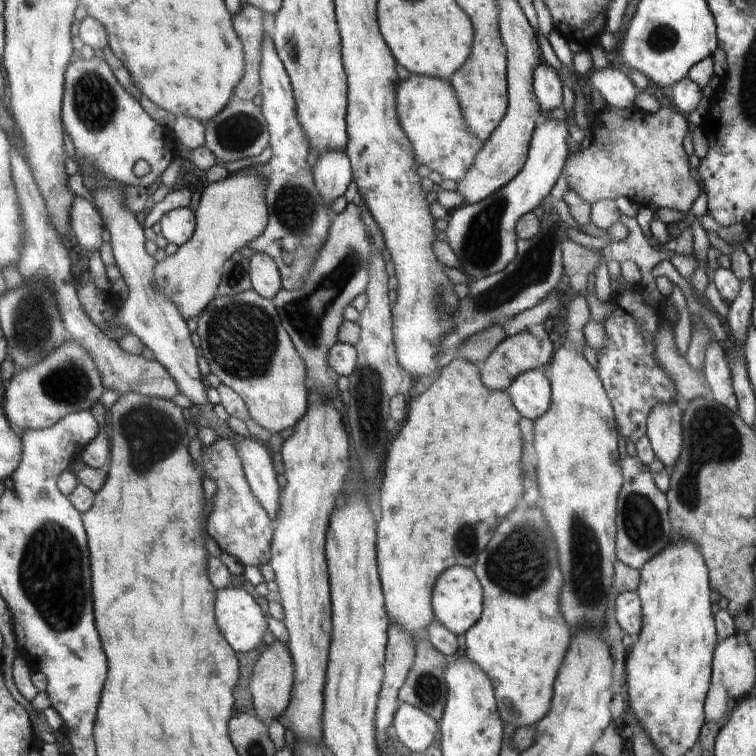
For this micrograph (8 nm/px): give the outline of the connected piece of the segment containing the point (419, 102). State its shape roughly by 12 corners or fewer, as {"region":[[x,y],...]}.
{"region":[[406,73],[399,120],[416,160],[460,182],[483,141],[450,80]]}

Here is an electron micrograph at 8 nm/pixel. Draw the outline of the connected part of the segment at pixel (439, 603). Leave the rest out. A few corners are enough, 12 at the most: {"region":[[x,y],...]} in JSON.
{"region":[[446,568],[432,590],[432,614],[452,634],[482,618],[474,569]]}

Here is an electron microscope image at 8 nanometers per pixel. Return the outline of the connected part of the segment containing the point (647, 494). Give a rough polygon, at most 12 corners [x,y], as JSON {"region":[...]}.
{"region":[[624,451],[618,560],[642,570],[671,545],[670,502]]}

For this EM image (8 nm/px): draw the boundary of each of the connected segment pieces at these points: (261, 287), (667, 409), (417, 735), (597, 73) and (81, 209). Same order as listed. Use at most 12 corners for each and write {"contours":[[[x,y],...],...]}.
{"contours":[[[256,251],[248,267],[252,289],[273,299],[283,289],[272,256]],[[678,402],[659,404],[647,419],[656,458],[679,462],[683,418]],[[400,703],[393,735],[409,751],[426,752],[436,722],[423,709]],[[609,63],[592,66],[594,90],[614,109],[630,109],[636,86]],[[76,196],[72,230],[86,252],[102,246],[104,220],[86,197]]]}

